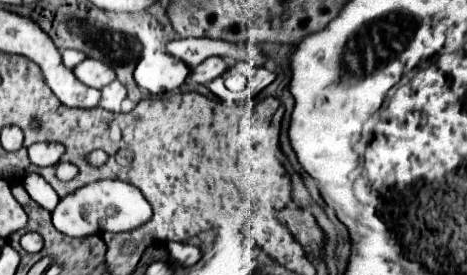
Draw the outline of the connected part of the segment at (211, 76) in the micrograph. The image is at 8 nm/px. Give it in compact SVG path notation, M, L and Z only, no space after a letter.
M208 57L208 59L202 61L198 67L192 69L190 77L192 77L196 83L206 85L206 83L214 81L216 77L220 77L226 69L228 69L228 65L224 63L222 57Z

